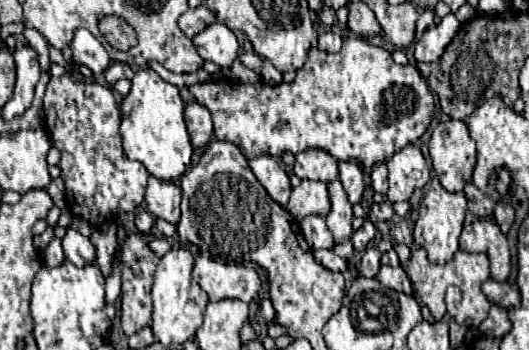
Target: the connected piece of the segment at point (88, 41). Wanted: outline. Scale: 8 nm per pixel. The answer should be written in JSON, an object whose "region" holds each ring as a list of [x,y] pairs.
{"region":[[[86,28],[76,30],[70,48],[74,52],[74,62],[88,66],[94,72],[94,76],[100,76],[112,64],[106,48]]]}

